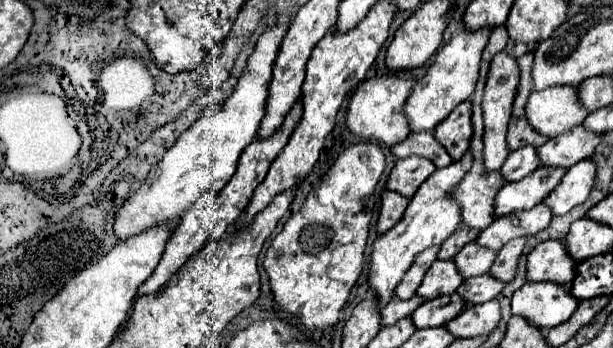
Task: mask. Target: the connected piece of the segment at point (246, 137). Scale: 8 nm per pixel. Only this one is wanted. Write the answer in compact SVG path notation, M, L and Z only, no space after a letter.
M286 25L266 29L266 33L258 39L256 51L248 59L246 71L234 87L230 99L226 99L222 107L208 107L202 113L202 117L196 123L192 123L166 151L164 159L156 167L152 167L146 181L130 193L114 221L114 235L118 243L136 237L156 225L168 221L176 223L180 215L188 207L192 207L194 201L206 189L210 189L212 183L220 181L220 177L224 177L224 183L230 181L230 177L236 171L240 153L246 149L246 145L250 145L256 139L260 119L264 117L268 83L272 79L272 65L286 29Z

